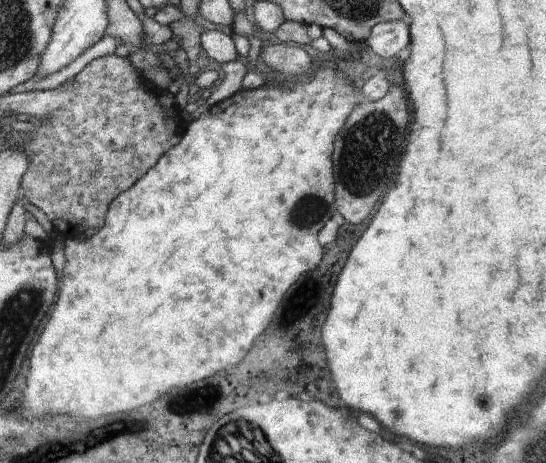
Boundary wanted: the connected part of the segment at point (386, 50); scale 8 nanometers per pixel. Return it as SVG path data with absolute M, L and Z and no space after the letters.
M407 16L400 21L376 24L367 38L368 46L383 59L397 56L410 43L410 21Z

